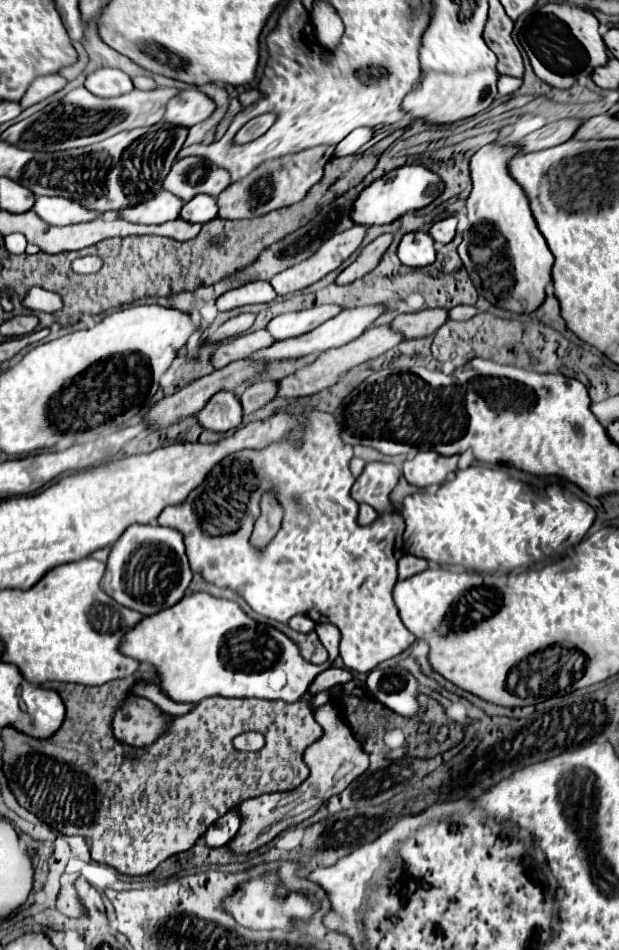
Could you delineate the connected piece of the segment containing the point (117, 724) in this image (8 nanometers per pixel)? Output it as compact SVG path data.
M127 696L125 704L113 714L113 736L121 744L145 748L163 736L173 716L161 712L153 702L141 696Z

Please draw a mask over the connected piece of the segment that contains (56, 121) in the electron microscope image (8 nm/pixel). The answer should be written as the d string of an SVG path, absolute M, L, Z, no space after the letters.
M79 86L71 90L59 102L51 102L41 112L9 126L1 134L1 140L15 144L17 148L23 148L23 150L43 150L43 152L83 148L83 146L101 142L117 132L147 126L151 124L151 118L163 118L167 102L173 96L177 96L177 92L179 92L177 88L155 88L151 92L133 90L117 98L97 98L89 90Z

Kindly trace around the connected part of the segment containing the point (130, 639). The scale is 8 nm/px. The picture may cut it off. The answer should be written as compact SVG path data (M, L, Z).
M195 592L183 596L175 606L165 608L153 616L143 618L121 638L121 654L139 660L157 668L161 676L161 692L173 702L191 702L197 704L211 696L225 698L265 698L265 700L283 700L299 702L313 678L325 670L325 666L315 666L307 662L297 646L279 630L251 620L235 602L209 596L205 592Z

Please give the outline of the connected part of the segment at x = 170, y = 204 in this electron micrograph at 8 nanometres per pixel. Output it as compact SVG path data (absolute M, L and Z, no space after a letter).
M159 192L151 200L145 200L133 208L121 208L117 210L117 218L133 222L133 224L163 224L169 220L175 220L179 216L179 210L183 206L183 200L177 200L171 192Z

